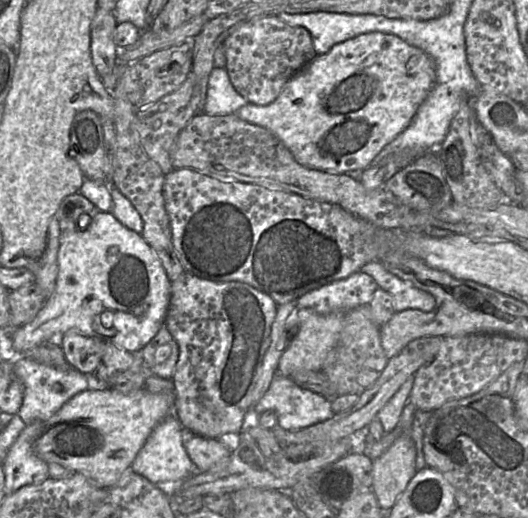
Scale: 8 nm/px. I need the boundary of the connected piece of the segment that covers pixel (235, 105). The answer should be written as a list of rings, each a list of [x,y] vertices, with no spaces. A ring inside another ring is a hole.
[[[213,68],[210,72],[204,113],[208,115],[234,114],[249,102],[234,88],[225,68]]]

